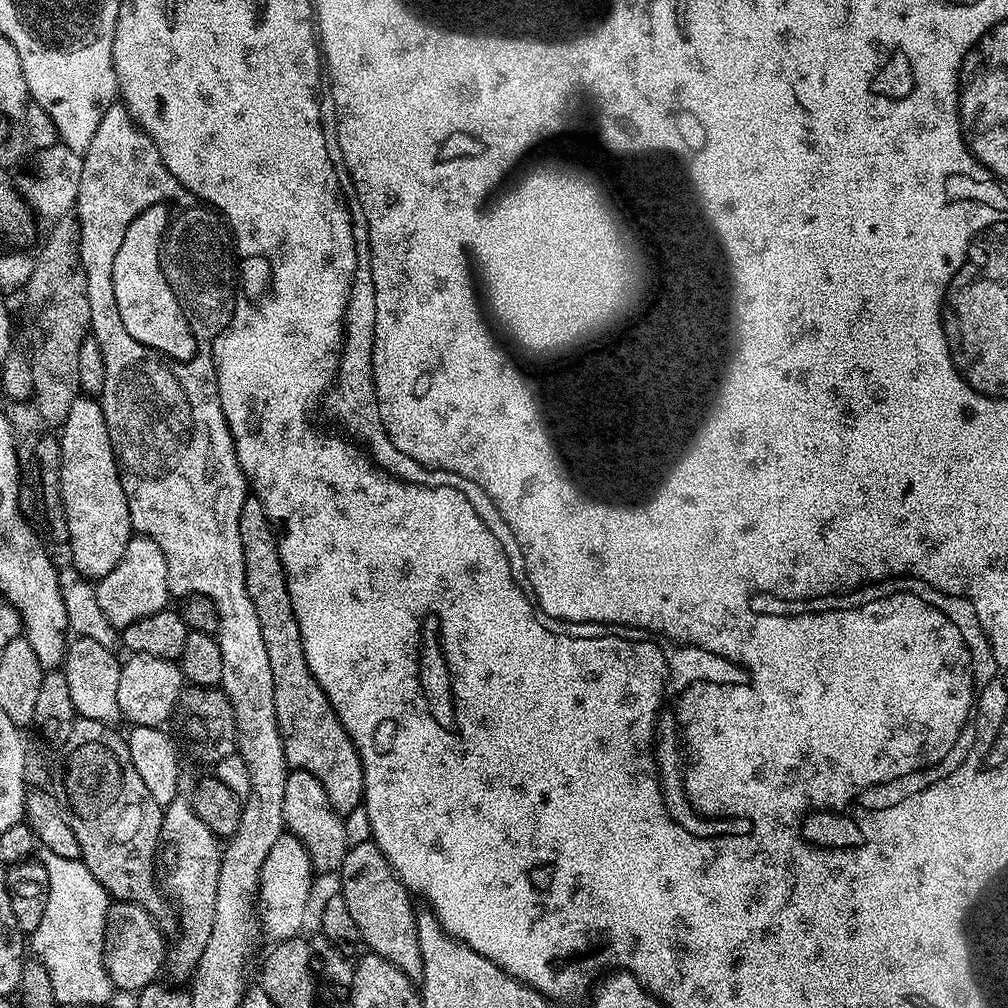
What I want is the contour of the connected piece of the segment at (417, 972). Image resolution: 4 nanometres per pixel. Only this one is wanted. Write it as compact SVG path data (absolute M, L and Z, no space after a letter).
M371 840L351 845L340 867L338 879L339 895L344 897L346 907L358 925L365 949L371 955L386 958L391 964L398 966L398 970L402 970L402 974L406 974L414 982L419 981L424 974L424 963L422 950L418 946L417 909L412 908L413 897L404 883L396 877L396 872L380 847Z

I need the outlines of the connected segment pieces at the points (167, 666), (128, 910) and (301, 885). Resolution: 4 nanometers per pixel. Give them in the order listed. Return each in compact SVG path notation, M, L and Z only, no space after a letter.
M132 654L121 663L118 678L118 710L129 725L159 728L173 719L180 693L186 687L184 674L175 660L154 658L150 654Z
M113 903L108 910L108 921L106 922L106 934L104 935L104 965L108 976L112 979L113 989L124 992L139 993L140 989L147 984L153 983L156 976L166 964L166 939L160 933L161 925L152 919L146 909L137 904Z
M285 834L278 838L278 842L274 842L274 847L270 849L270 854L266 854L266 860L262 862L262 870L260 871L260 887L258 891L258 924L268 936L273 936L273 941L293 939L297 935L296 932L304 924L304 915L308 912L308 899L312 896L312 876L314 877L314 869L310 858L306 854L306 846L302 846L302 842L297 836Z

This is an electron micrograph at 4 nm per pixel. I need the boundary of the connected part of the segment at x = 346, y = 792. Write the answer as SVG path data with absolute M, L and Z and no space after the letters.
M249 495L242 506L242 514L238 514L238 534L242 537L246 590L250 594L250 602L254 602L254 610L258 610L258 626L262 626L262 642L266 642L266 650L270 658L270 674L274 674L274 710L280 738L284 743L284 757L289 769L314 774L314 778L322 782L322 790L326 790L326 798L330 798L330 806L335 812L347 814L361 807L364 799L364 771L360 755L350 734L342 726L338 714L330 706L328 695L324 693L322 686L318 686L318 682L306 666L306 658L302 650L302 634L298 630L298 618L294 618L294 610L290 602L280 547L276 541L276 529L268 521L262 502L254 495Z

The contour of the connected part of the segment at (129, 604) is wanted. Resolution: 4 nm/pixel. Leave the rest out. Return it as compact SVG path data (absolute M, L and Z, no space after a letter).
M133 535L126 546L126 554L122 554L122 562L118 562L110 574L95 581L94 587L99 609L117 630L138 622L138 618L150 618L150 614L165 611L169 607L170 593L166 582L166 558L158 542L148 536Z

